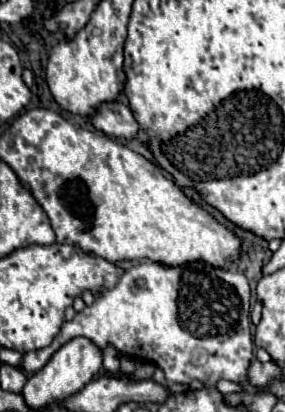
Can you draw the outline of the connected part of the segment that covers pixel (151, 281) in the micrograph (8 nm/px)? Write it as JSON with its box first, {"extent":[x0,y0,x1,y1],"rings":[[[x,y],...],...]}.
{"extent":[22,260,252,386],"rings":[[[142,260],[138,266],[126,270],[116,288],[108,290],[108,292],[102,292],[98,294],[98,298],[94,300],[92,306],[86,306],[80,314],[74,316],[72,322],[64,322],[60,334],[56,336],[56,340],[42,348],[42,350],[34,350],[34,352],[28,352],[24,354],[24,360],[22,360],[22,368],[26,372],[38,372],[50,358],[52,354],[62,348],[66,342],[70,342],[72,338],[78,338],[78,336],[84,336],[84,338],[90,338],[98,350],[104,350],[106,346],[114,346],[120,354],[126,354],[126,356],[132,356],[132,358],[138,358],[138,360],[148,360],[148,362],[154,362],[158,368],[162,368],[164,376],[168,382],[182,382],[182,384],[190,384],[192,380],[200,380],[204,386],[216,386],[218,380],[230,380],[230,382],[244,382],[246,376],[248,376],[248,366],[250,366],[250,360],[252,360],[252,336],[250,336],[250,286],[248,286],[248,280],[242,272],[238,270],[226,270],[226,268],[216,268],[216,266],[210,266],[206,262],[186,262],[186,266],[162,266],[160,262],[150,262],[150,260]]]}

